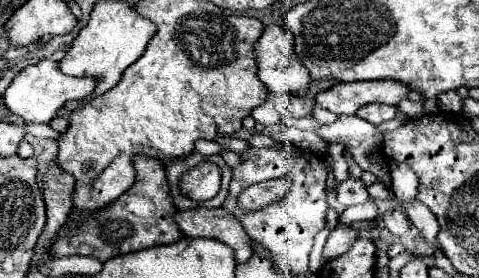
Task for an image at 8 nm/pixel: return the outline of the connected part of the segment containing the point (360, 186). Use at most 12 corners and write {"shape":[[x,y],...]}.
{"shape":[[348,177],[338,187],[342,205],[362,205],[370,195],[360,179]]}

